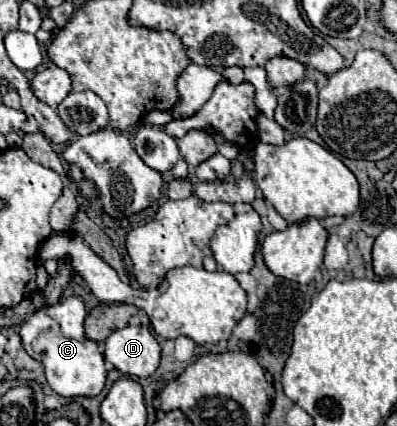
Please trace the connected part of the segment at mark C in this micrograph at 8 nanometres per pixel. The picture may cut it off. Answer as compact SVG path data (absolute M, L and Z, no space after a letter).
M76 296L60 300L56 306L44 306L30 314L20 326L20 338L26 352L44 364L44 374L54 392L66 398L96 396L106 382L106 360L98 342L92 342L84 330L86 308Z

